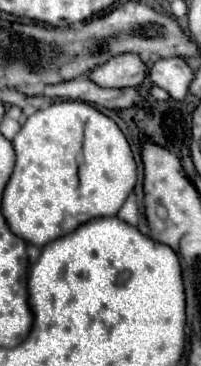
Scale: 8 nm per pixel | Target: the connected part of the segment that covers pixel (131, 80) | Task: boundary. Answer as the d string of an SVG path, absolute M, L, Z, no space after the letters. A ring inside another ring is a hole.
M121 54L111 58L107 64L95 68L89 78L107 88L127 88L139 86L147 78L147 64L139 54Z

